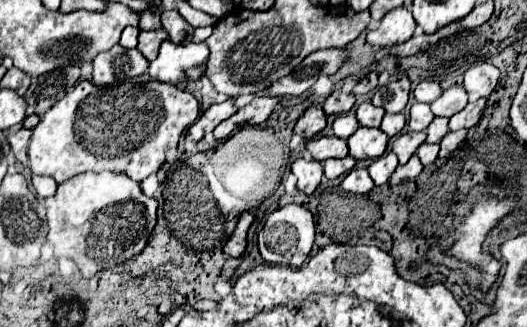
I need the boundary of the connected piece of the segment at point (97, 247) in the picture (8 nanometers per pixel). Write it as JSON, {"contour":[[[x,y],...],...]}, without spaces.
{"contour":[[[83,172],[45,200],[49,236],[55,256],[71,258],[85,278],[119,266],[141,254],[157,224],[157,200],[145,196],[139,182],[117,172]]]}

